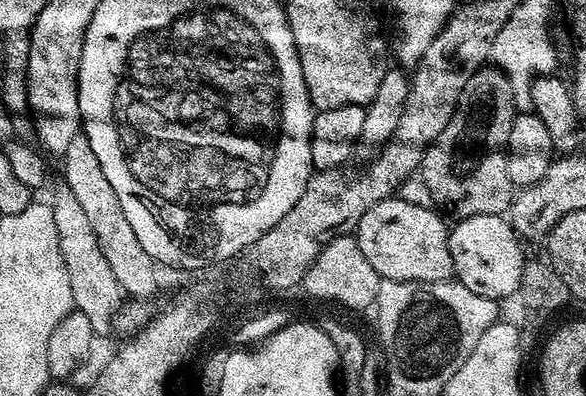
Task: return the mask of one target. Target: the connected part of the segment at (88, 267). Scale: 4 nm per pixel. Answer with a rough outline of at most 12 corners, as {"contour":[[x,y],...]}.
{"contour":[[66,184],[50,199],[75,310],[113,330],[122,288]]}

